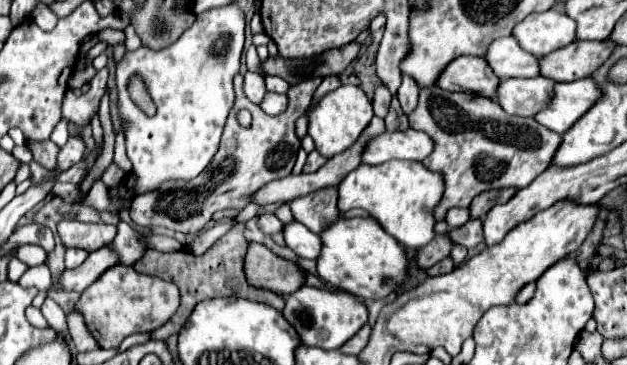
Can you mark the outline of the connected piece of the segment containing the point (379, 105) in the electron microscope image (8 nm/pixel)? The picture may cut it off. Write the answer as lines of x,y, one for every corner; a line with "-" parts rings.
383,87
383,91
375,91
375,101
373,101
373,109
377,117
385,117
389,111
389,103
391,103
391,91
387,87

